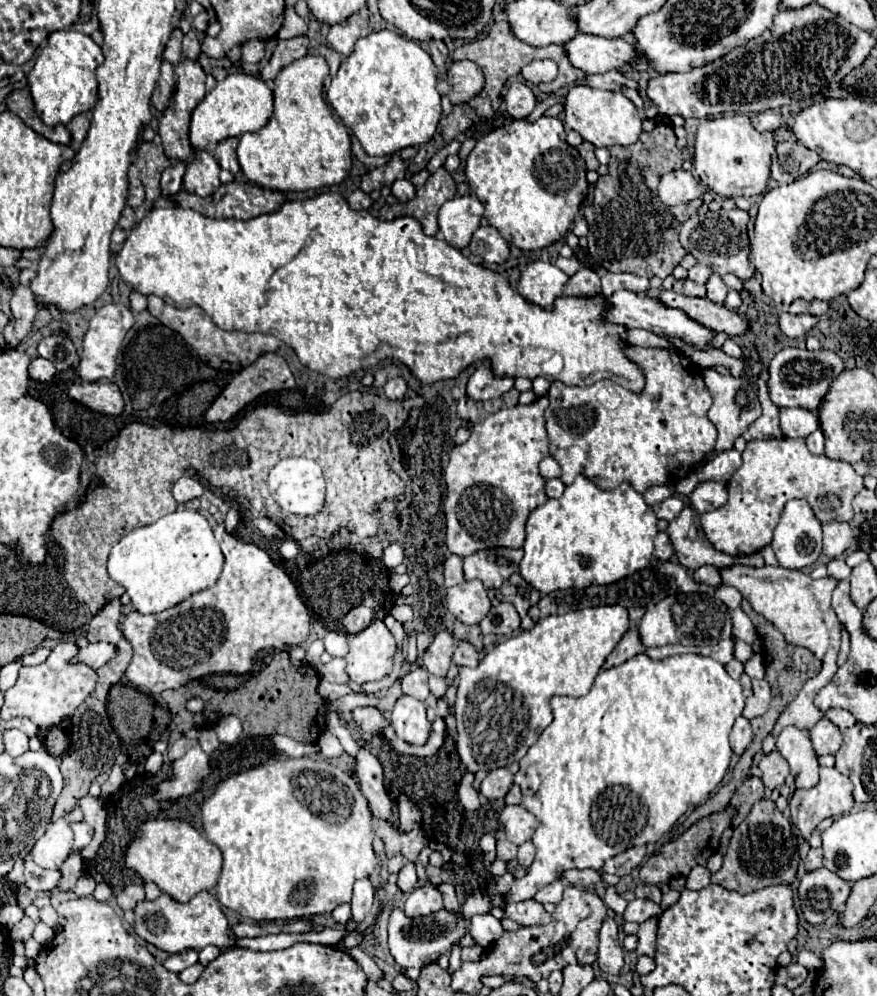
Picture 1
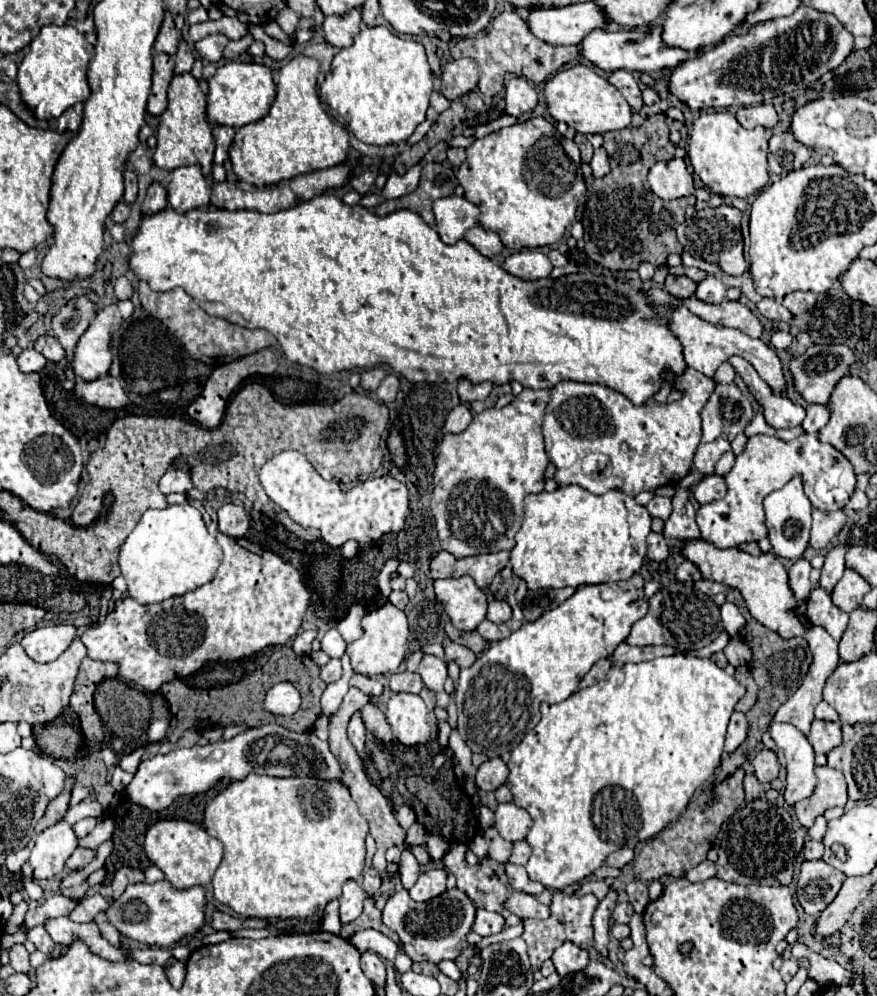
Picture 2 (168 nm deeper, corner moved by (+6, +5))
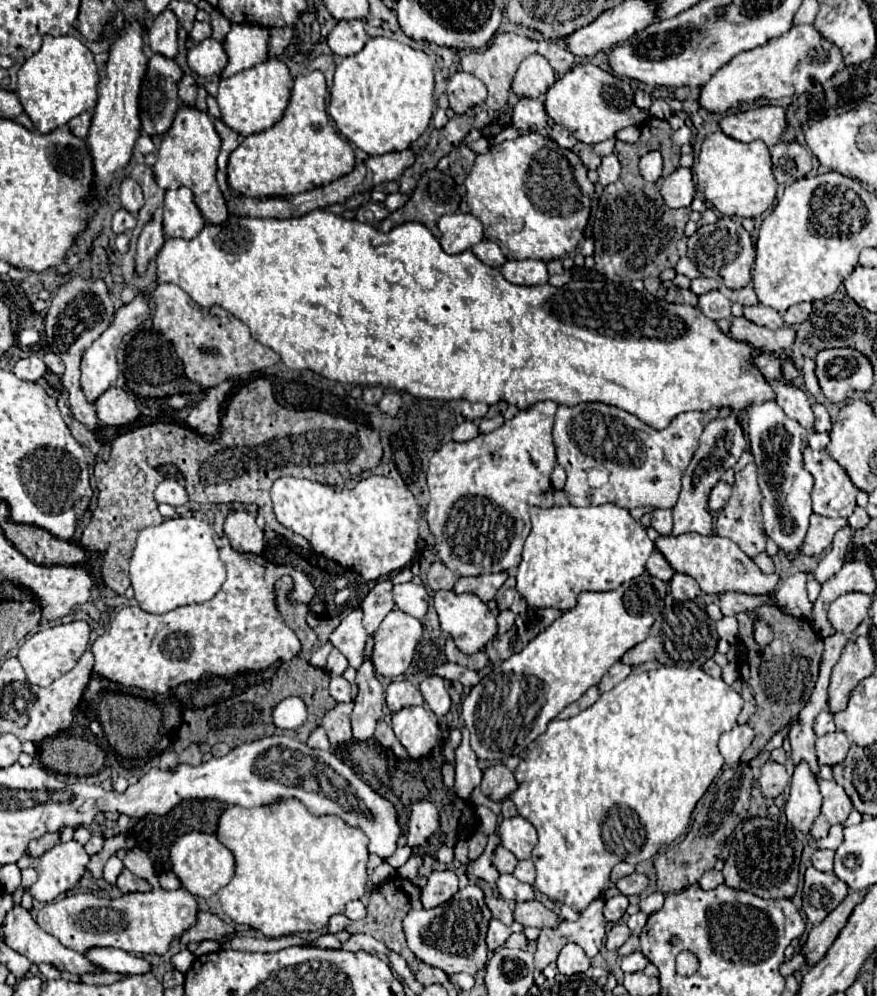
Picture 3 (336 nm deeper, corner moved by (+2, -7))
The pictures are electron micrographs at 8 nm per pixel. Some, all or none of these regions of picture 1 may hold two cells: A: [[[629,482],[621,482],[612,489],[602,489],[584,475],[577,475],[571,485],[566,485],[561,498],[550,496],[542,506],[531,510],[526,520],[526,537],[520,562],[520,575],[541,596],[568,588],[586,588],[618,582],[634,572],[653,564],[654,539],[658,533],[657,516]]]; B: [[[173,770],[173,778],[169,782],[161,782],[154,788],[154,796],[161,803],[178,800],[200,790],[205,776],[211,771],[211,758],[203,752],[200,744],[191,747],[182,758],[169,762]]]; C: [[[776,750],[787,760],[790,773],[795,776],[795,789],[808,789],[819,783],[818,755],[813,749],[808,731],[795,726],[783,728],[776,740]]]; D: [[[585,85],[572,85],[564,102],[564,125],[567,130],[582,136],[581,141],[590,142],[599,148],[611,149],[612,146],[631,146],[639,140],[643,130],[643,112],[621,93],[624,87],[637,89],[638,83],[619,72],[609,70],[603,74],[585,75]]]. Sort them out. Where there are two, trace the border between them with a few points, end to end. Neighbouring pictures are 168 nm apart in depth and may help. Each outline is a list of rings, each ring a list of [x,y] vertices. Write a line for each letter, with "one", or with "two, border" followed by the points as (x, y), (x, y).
A: one
B: one
C: one
D: two, border (585, 85), (603, 89), (620, 91)

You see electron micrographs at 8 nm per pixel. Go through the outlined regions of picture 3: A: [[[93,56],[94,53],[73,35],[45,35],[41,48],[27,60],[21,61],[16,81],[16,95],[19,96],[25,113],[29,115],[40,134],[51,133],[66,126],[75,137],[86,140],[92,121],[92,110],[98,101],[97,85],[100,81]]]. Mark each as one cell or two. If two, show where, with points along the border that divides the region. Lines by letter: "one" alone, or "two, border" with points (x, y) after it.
A: two, border (91, 112), (84, 110), (77, 114), (66, 126)

